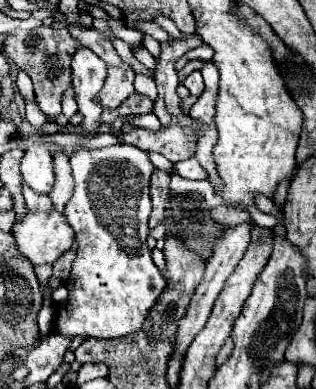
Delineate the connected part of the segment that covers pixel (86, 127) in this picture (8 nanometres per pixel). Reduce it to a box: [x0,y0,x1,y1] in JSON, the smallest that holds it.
[72,47,106,137]

